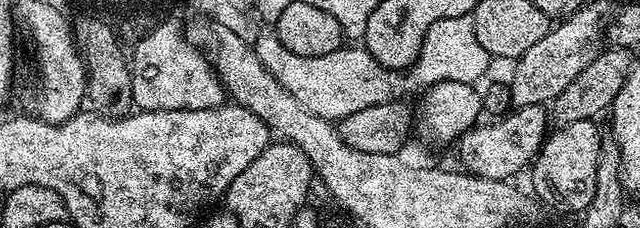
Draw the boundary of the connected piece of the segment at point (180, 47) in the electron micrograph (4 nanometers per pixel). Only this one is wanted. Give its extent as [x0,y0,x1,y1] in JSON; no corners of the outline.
[131,25,226,110]

